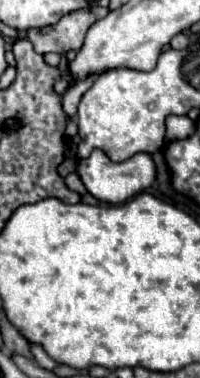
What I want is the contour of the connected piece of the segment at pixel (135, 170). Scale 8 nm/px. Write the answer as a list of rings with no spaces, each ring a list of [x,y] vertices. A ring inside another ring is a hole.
[[[93,150],[93,154],[89,158],[79,160],[77,174],[81,176],[83,184],[87,186],[87,190],[95,198],[105,200],[105,202],[113,202],[113,204],[121,204],[121,202],[129,200],[131,196],[149,188],[157,178],[157,168],[155,168],[155,162],[149,154],[135,154],[123,162],[111,162],[101,150]]]

